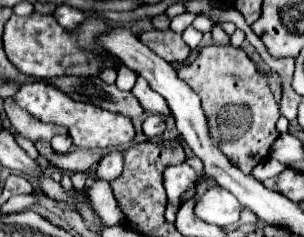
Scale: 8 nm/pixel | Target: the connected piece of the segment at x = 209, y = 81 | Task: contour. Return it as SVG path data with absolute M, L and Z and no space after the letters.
M235 46L201 48L201 56L193 64L179 68L177 76L181 76L181 80L185 80L201 98L209 132L219 142L221 152L241 172L251 174L251 170L267 158L273 142L279 138L275 122L281 114L279 104L269 90L267 76L263 76L255 62Z

